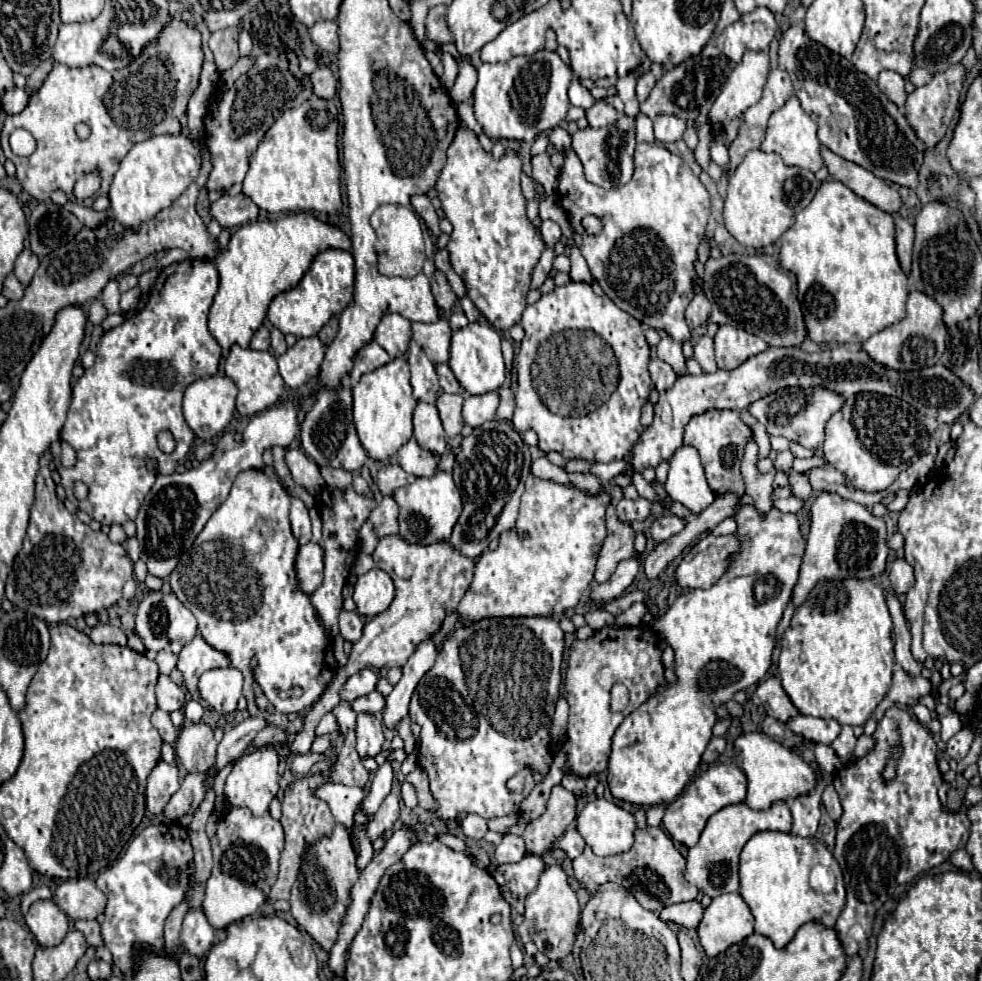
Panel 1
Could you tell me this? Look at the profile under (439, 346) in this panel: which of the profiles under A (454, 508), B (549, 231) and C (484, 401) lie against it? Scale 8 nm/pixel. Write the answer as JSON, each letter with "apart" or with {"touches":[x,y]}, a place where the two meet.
{"A":"apart","B":"apart","C":"apart"}

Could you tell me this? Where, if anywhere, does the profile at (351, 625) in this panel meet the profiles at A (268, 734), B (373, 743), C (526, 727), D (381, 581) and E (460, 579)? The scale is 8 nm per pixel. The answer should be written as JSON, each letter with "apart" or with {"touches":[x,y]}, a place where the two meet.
{"A":"apart","B":"apart","C":"apart","D":{"touches":[360,614]},"E":{"touches":[361,632]}}

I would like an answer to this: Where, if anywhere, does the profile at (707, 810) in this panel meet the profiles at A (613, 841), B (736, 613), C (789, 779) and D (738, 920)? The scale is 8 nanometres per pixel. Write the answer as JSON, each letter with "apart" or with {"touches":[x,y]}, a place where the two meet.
{"A":"apart","B":{"touches":[682,790]},"C":{"touches":[746,782]},"D":"apart"}

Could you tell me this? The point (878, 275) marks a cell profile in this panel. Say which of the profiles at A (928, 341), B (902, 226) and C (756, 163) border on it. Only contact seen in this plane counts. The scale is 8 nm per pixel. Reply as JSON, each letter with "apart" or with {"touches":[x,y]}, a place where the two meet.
{"A":{"touches":[890,325]},"B":{"touches":[895,248]},"C":{"touches":[790,226]}}

